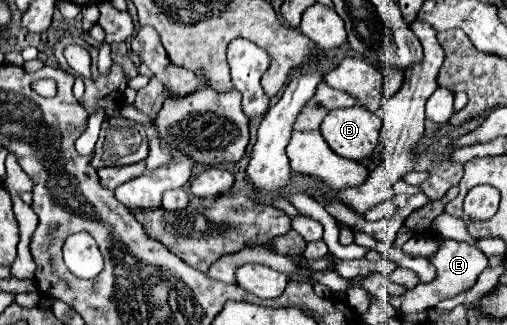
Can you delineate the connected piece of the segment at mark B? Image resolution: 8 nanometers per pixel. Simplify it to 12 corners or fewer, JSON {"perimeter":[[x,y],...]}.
{"perimeter":[[356,104],[330,112],[320,132],[338,156],[376,150],[382,118]]}

